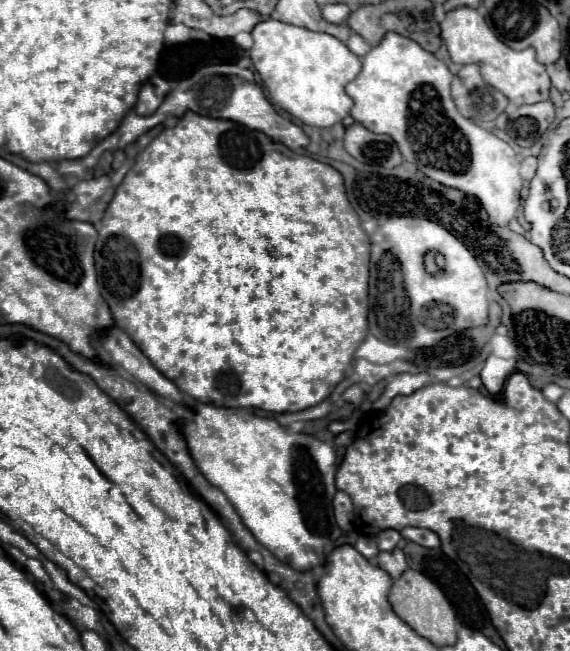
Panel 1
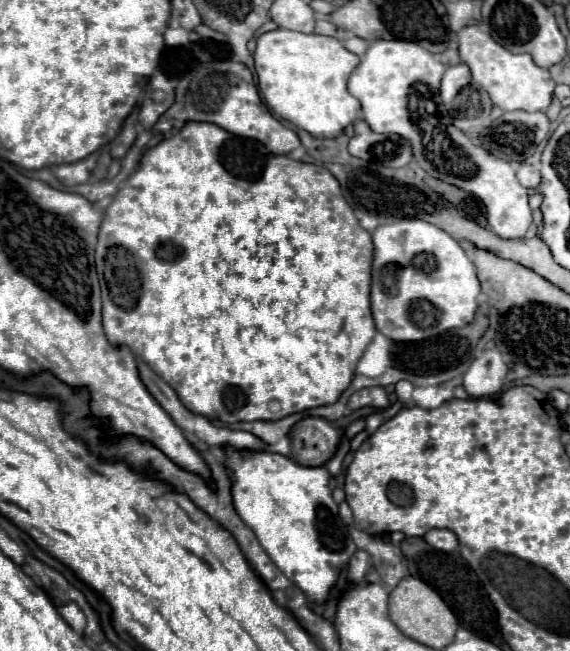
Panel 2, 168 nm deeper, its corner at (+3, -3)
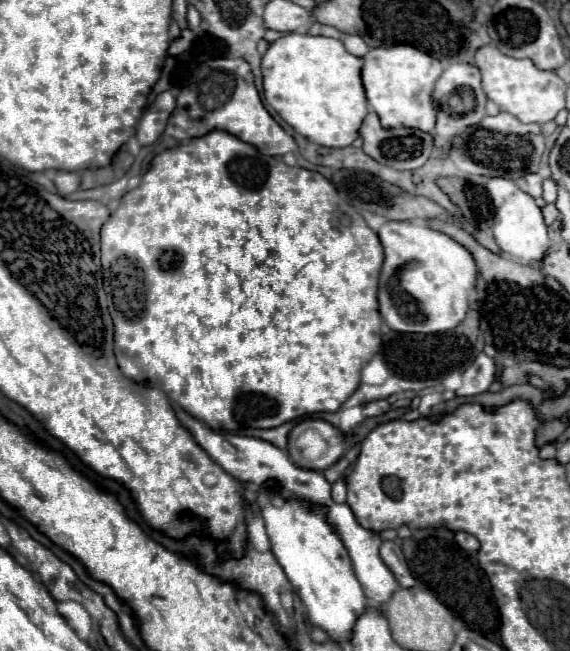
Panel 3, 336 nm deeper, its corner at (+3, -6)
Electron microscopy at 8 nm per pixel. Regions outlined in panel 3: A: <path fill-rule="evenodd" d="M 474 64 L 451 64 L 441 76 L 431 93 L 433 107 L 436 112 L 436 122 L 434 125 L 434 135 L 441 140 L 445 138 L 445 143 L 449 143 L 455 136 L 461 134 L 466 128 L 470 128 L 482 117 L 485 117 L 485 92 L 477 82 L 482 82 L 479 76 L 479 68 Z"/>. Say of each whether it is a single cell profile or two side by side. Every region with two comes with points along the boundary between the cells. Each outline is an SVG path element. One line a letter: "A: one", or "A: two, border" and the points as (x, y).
A: one

